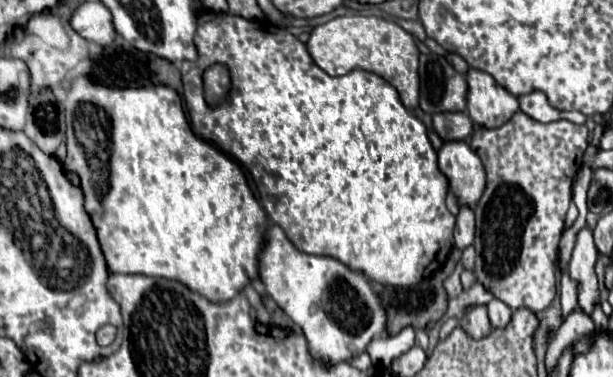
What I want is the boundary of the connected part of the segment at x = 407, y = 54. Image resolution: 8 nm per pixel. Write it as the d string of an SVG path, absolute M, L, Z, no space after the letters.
M338 16L310 32L308 52L316 66L330 76L344 76L356 68L374 72L392 84L406 108L418 106L418 48L406 30L378 16Z

